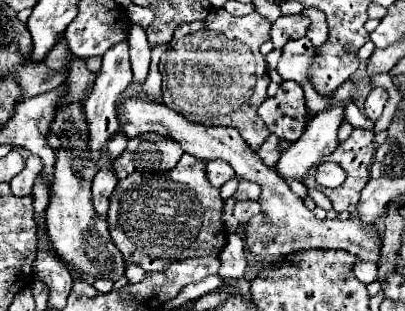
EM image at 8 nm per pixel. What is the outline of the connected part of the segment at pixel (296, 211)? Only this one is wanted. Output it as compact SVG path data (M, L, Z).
M127 99L123 105L119 105L117 113L121 121L121 131L127 133L127 137L137 137L143 133L159 133L163 137L171 137L183 147L185 153L195 155L199 159L223 159L233 167L237 177L253 181L261 187L261 213L249 221L245 229L245 243L247 251L263 263L273 263L289 253L307 249L343 249L363 261L379 263L381 241L375 241L375 237L363 237L363 233L371 233L371 225L363 225L359 219L319 221L315 213L305 207L303 199L297 197L283 179L279 179L275 169L267 167L261 157L251 151L239 135L235 135L233 127L207 127L201 123L193 123L181 113L175 113L173 109L145 99Z

